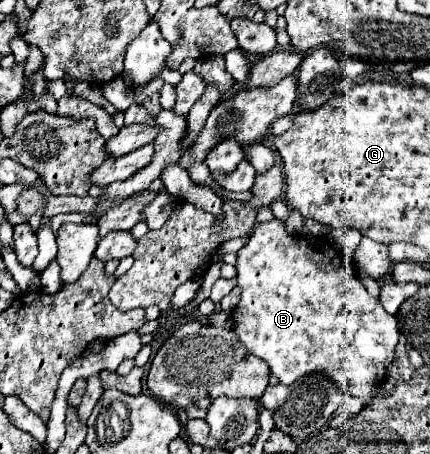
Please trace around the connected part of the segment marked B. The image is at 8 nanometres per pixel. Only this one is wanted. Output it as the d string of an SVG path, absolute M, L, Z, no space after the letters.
M273 218L271 222L255 224L247 244L237 252L237 258L243 258L237 264L241 300L233 310L233 330L245 348L263 358L281 384L293 384L299 376L309 372L325 372L345 394L361 398L363 404L371 404L371 400L381 394L375 384L383 382L387 366L395 356L395 344L399 338L397 320L367 292L359 276L343 264L341 254L323 240L289 236L283 222Z

